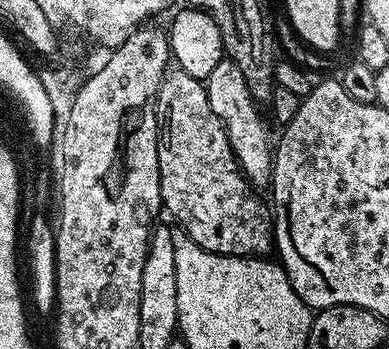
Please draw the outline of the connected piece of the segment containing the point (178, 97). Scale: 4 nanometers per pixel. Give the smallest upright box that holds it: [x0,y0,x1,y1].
[155,67,273,258]

